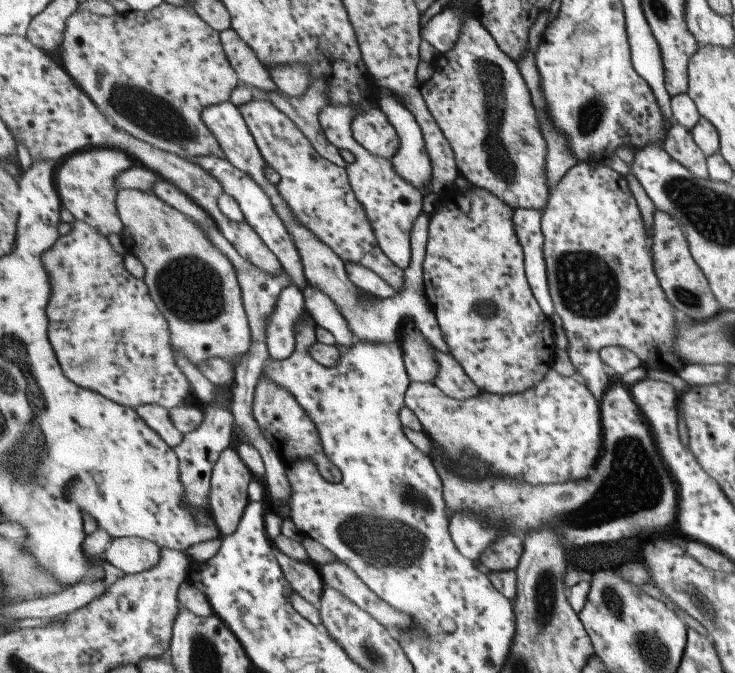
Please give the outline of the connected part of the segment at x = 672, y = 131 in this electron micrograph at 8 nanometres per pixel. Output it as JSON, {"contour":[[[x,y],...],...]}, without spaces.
{"contour":[[[674,124],[668,130],[664,150],[697,179],[706,180],[706,158],[693,143],[690,132]]]}

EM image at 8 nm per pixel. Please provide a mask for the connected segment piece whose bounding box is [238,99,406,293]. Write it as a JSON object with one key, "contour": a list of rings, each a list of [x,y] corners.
{"contour":[[[268,99],[252,100],[238,108],[251,135],[255,138],[263,159],[279,174],[280,182],[276,188],[294,216],[298,217],[300,224],[310,229],[310,232],[313,232],[328,248],[331,248],[345,265],[354,263],[369,268],[381,276],[397,293],[401,293],[406,288],[406,272],[398,268],[380,248],[367,214],[358,198],[355,197],[346,168],[341,168],[323,157],[314,148],[306,134],[298,128],[298,125],[275,104],[272,104],[271,101],[268,102]]]}

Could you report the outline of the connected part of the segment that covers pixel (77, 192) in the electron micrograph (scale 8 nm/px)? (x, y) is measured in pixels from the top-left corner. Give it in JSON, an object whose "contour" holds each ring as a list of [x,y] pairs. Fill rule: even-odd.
{"contour":[[[111,148],[85,150],[71,155],[56,171],[56,188],[62,198],[62,207],[78,220],[101,231],[103,235],[116,234],[121,237],[124,227],[116,206],[119,192],[116,188],[116,177],[135,164],[135,160],[125,152]]]}

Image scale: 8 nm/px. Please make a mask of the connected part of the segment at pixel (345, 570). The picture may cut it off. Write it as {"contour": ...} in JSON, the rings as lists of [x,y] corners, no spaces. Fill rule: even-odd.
{"contour":[[[339,560],[318,566],[326,587],[338,589],[360,608],[369,612],[380,624],[389,627],[410,627],[414,621],[383,601],[349,566]]]}

